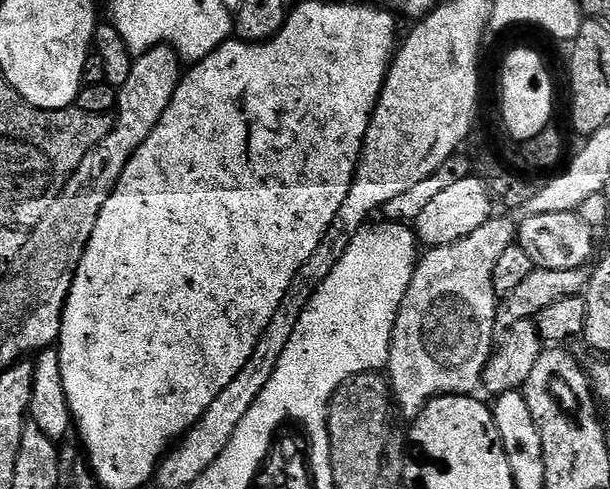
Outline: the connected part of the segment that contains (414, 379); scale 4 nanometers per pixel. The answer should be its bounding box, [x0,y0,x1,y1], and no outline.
[387,214,518,419]

